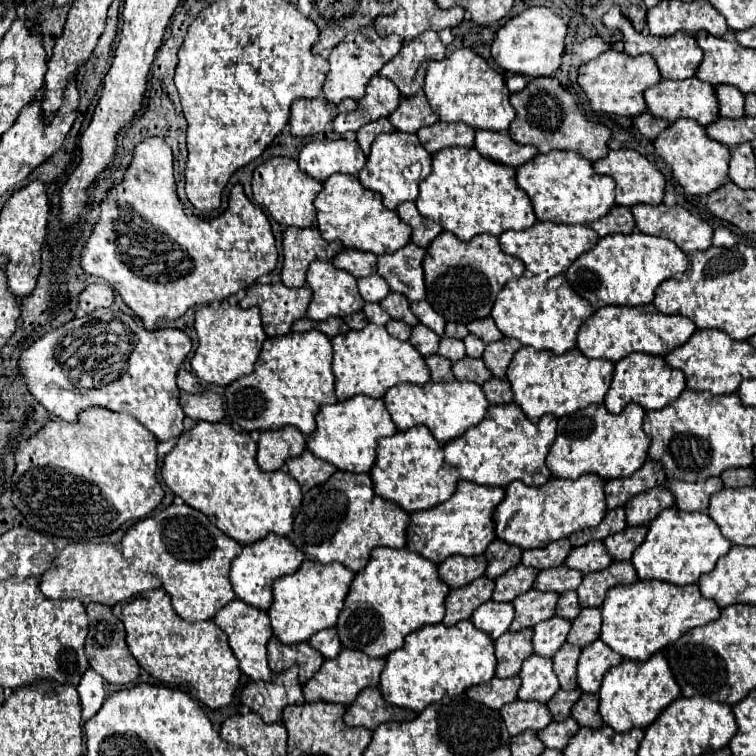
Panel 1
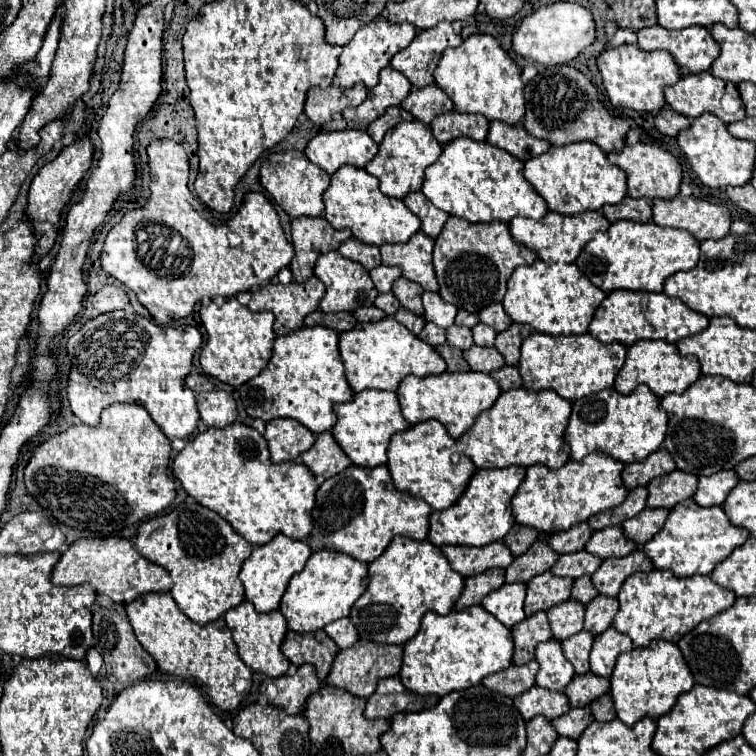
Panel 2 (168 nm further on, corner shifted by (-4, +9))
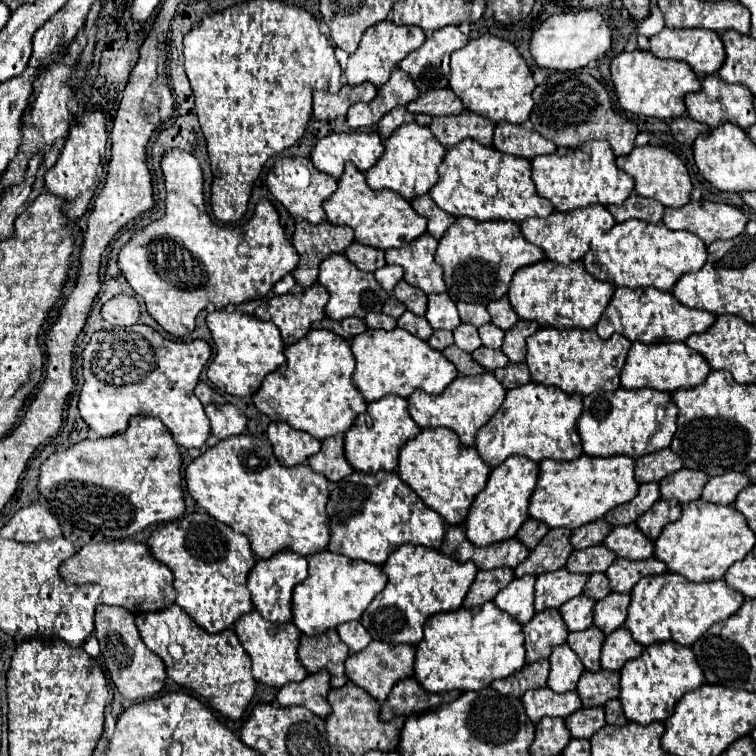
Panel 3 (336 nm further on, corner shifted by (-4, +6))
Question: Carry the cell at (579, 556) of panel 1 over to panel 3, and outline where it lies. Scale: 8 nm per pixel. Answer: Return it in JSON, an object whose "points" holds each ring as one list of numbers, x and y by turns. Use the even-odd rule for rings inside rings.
{"points":[[636,524,612,528,602,546,612,550,618,558,628,558,628,560,644,560,654,554,654,542,648,540,636,528]]}

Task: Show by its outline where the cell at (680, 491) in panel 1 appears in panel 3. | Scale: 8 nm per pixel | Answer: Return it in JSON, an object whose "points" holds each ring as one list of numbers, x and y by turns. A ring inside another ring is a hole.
{"points":[[726,472,722,476,714,476,708,480,702,492,704,502,720,504,720,506,732,506,738,492,750,484,748,476,742,472]]}

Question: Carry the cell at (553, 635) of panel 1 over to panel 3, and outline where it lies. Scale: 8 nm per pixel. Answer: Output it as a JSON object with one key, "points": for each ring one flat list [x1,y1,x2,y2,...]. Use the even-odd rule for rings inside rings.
{"points":[[582,594,568,600,566,604,562,604,560,614,562,614,562,620,564,620,568,632,586,630,592,624,592,608,594,608,594,600,586,598]]}

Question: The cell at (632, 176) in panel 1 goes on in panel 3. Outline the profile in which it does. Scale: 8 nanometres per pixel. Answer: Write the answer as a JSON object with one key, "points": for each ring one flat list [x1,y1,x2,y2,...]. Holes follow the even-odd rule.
{"points":[[650,144,636,146,630,154,616,158,616,164,620,170,624,170,626,174,630,174,634,178,634,190,636,190,636,194,640,194,644,198,658,200,660,204,670,206,670,208,680,208,690,200,692,182,690,182,688,168,674,152,670,152,662,146,650,146]]}

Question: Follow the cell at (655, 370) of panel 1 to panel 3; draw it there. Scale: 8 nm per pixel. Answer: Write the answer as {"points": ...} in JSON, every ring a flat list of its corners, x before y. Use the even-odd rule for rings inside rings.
{"points":[[634,342,626,364,620,372,620,382,622,388,626,390,636,390,636,388,654,388,654,390,662,390,662,392,674,392,678,388,694,388,698,384,702,384,706,380,710,372,708,362,696,352,690,350,684,342,660,342,660,344,642,344,642,342]]}

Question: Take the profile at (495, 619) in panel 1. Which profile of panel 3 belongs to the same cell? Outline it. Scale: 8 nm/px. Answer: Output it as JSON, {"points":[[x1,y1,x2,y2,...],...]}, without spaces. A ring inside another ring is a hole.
{"points":[[534,576,514,578,494,598,496,608,510,614,516,622,526,624,534,616]]}

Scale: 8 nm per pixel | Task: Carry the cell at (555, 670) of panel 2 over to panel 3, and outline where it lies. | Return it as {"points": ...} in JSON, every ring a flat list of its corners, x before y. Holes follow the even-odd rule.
{"points":[[568,644,554,646,548,660,550,660,550,676,546,686,552,688,554,692,576,690,576,684,584,666,580,658,568,648]]}

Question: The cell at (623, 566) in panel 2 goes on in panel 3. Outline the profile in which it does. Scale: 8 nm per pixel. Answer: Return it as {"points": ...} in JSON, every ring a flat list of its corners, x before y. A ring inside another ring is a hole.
{"points":[[616,558,612,562,612,566,606,570,606,576,610,580,612,592,628,594,640,578,652,576,652,574,662,574,662,572,666,572,666,566,664,566,664,562,660,562,656,558,648,558,648,560]]}

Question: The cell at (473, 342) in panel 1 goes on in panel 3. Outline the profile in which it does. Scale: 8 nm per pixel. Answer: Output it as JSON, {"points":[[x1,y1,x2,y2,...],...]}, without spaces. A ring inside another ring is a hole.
{"points":[[484,324,478,328,480,332,480,338,482,338,482,344,486,348,500,348,502,346,502,338,504,338,504,330,500,330,498,326,494,324]]}

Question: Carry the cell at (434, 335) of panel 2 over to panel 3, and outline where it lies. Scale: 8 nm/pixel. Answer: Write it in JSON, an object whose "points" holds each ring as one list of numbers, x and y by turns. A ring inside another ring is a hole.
{"points":[[434,330,432,336,428,338,428,344,430,344,432,348,436,348,436,350,444,350,444,348,448,348,450,344,454,344,454,340,452,340,452,332]]}

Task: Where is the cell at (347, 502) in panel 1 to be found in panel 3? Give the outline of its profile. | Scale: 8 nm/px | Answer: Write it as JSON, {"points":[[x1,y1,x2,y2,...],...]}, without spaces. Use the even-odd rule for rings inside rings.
{"points":[[354,472,330,486,326,504,330,542,328,550,348,558,370,564,384,564,388,554,402,544,420,544,426,548,440,548,444,538,444,520,430,510,420,496,408,488,396,472,364,474]]}

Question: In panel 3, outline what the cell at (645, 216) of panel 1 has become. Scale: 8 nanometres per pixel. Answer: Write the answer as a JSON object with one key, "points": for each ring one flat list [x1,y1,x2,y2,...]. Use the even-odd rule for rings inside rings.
{"points":[[690,200,686,206,676,210,666,208,662,222,670,230,688,230,696,234,708,246,716,240,732,240,742,234,748,218,728,204]]}

